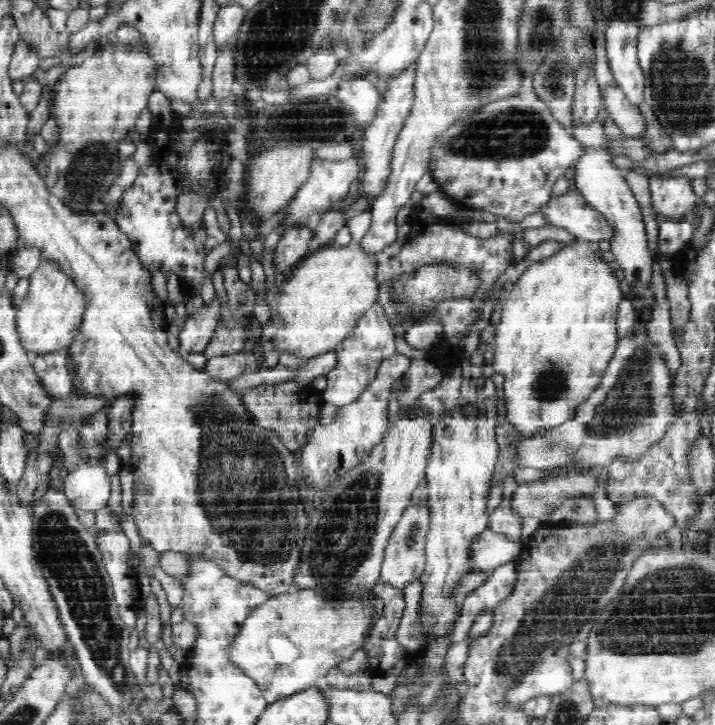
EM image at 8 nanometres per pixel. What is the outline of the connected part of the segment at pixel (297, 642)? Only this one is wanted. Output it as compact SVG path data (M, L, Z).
M293 589L291 592L267 597L248 614L236 638L229 643L228 660L256 682L268 705L307 690L316 686L332 668L350 660L358 648L363 648L368 638L368 630L372 626L373 598L371 591L364 593L363 597L356 597L355 600L328 601L324 595L312 589Z

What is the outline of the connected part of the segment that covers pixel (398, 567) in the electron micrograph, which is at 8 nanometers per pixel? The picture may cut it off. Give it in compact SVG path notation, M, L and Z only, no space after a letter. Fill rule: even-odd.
M427 499L419 504L410 503L392 531L385 550L380 580L394 588L406 588L410 582L419 578L425 569L427 558L424 556L426 535L430 526L430 509Z

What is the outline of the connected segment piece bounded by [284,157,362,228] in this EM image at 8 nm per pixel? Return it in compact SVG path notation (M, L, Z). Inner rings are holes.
M357 157L344 160L314 158L305 184L299 188L296 197L289 203L288 216L284 218L284 226L288 228L294 222L306 222L312 216L322 216L345 203L350 186L356 178L360 178L361 172L362 167L358 165Z

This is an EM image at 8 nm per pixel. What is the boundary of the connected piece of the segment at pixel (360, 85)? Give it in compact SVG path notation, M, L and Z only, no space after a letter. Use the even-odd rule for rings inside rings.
M354 77L342 81L333 98L345 104L350 109L350 115L364 128L373 121L381 93L376 85L366 77Z

